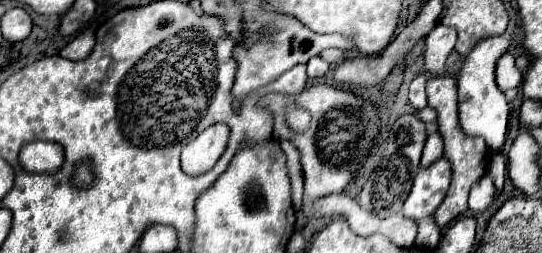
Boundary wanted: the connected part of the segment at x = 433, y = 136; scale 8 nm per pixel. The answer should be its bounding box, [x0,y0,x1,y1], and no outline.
[421,129,443,167]

